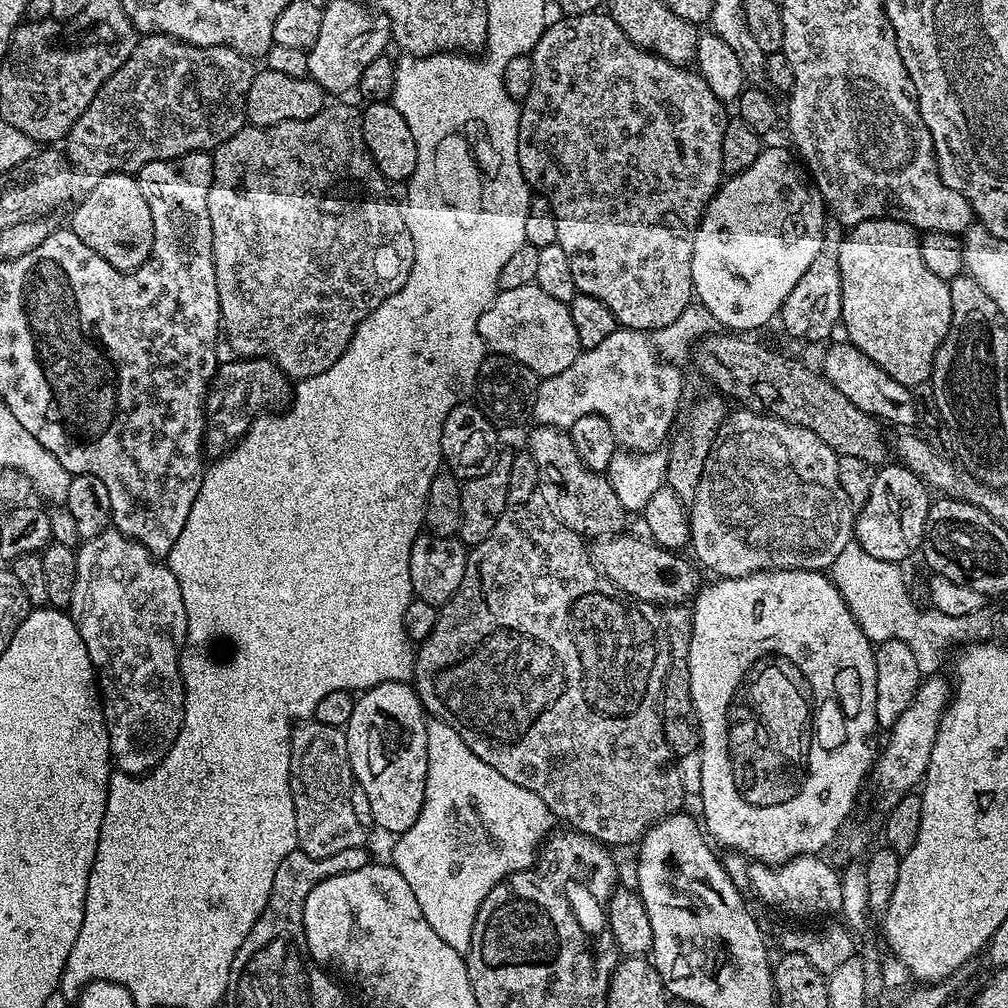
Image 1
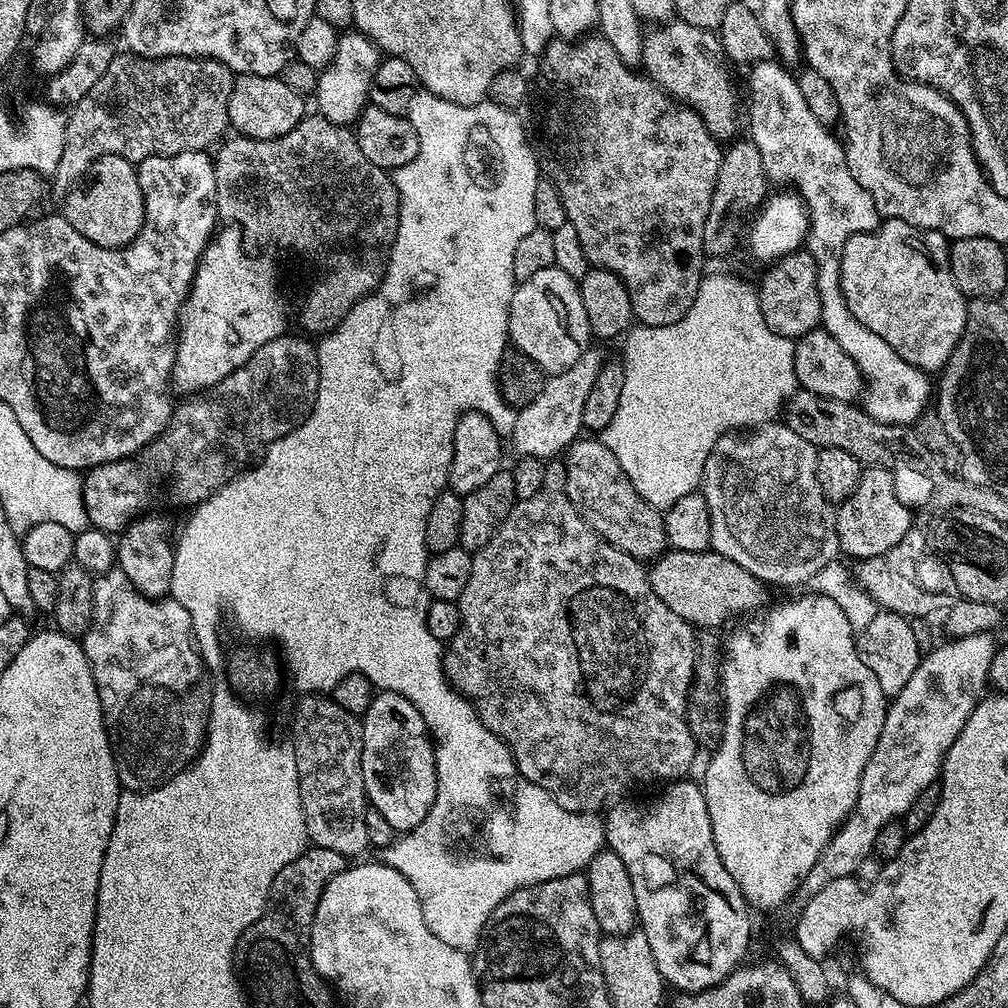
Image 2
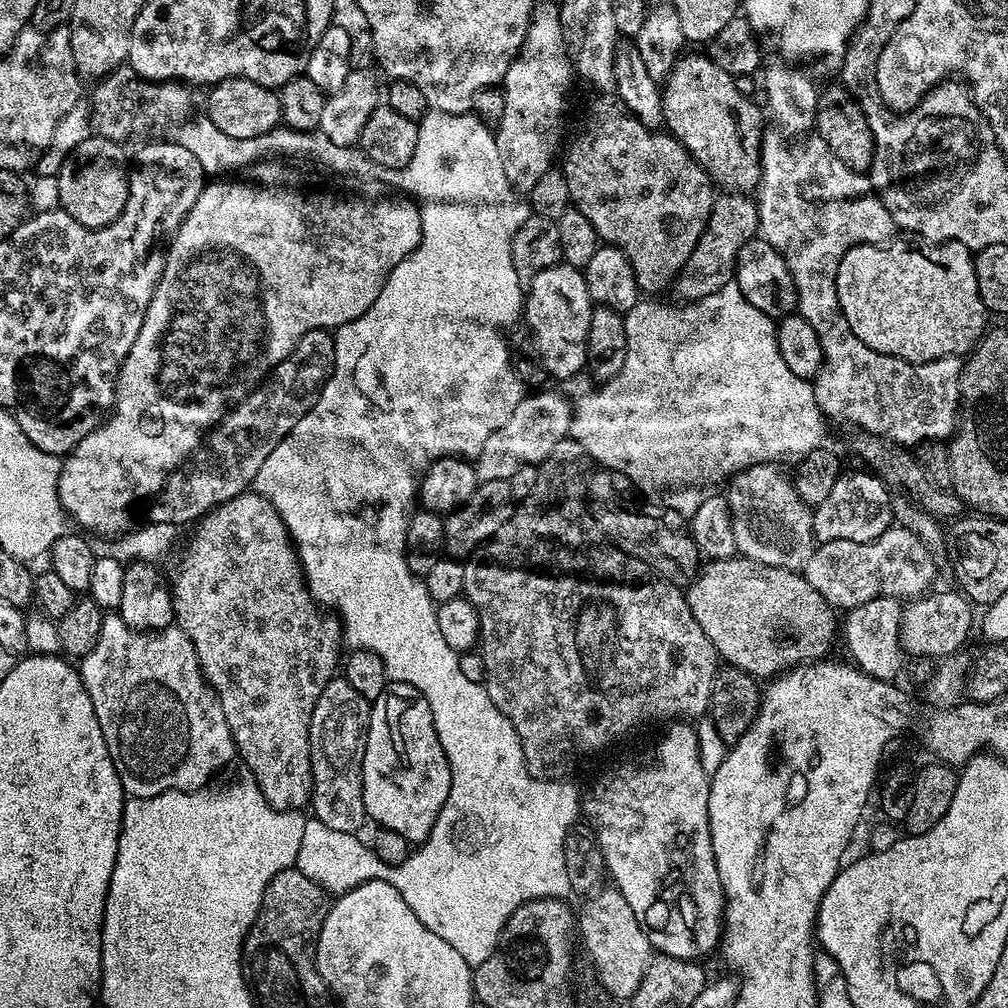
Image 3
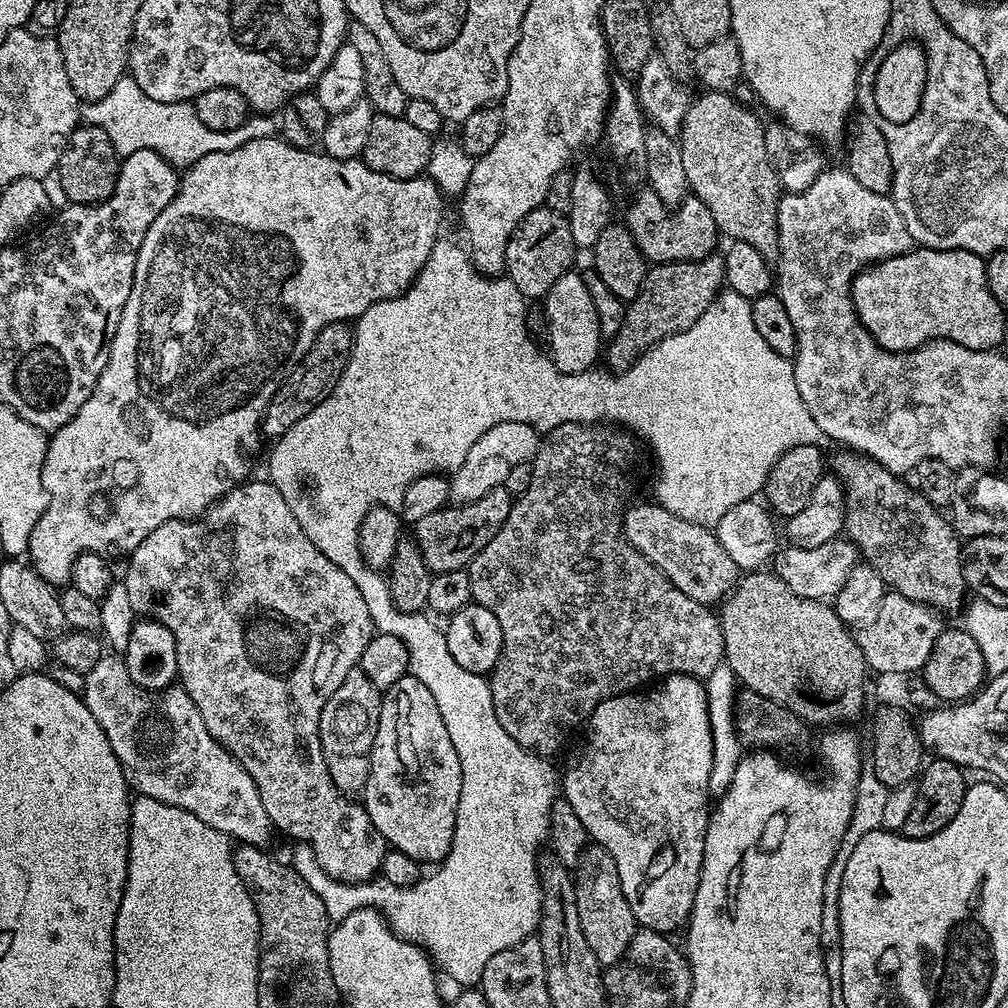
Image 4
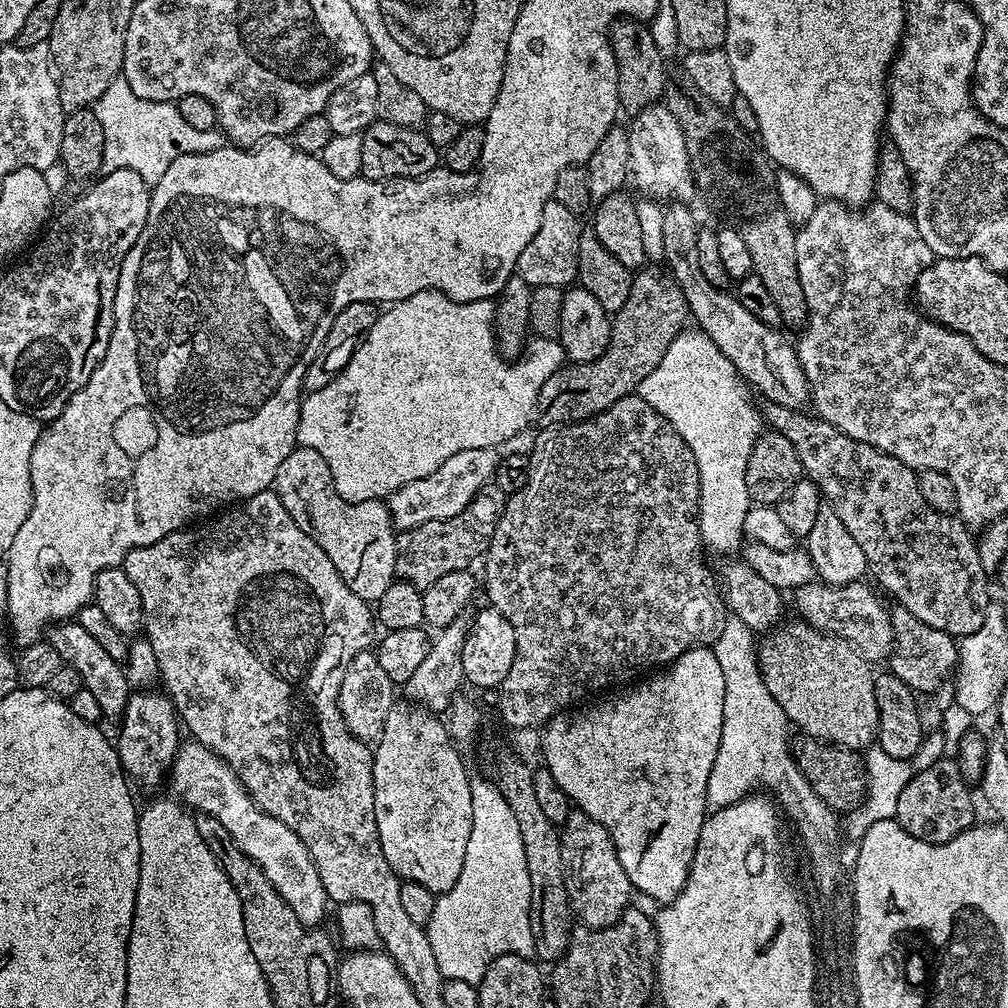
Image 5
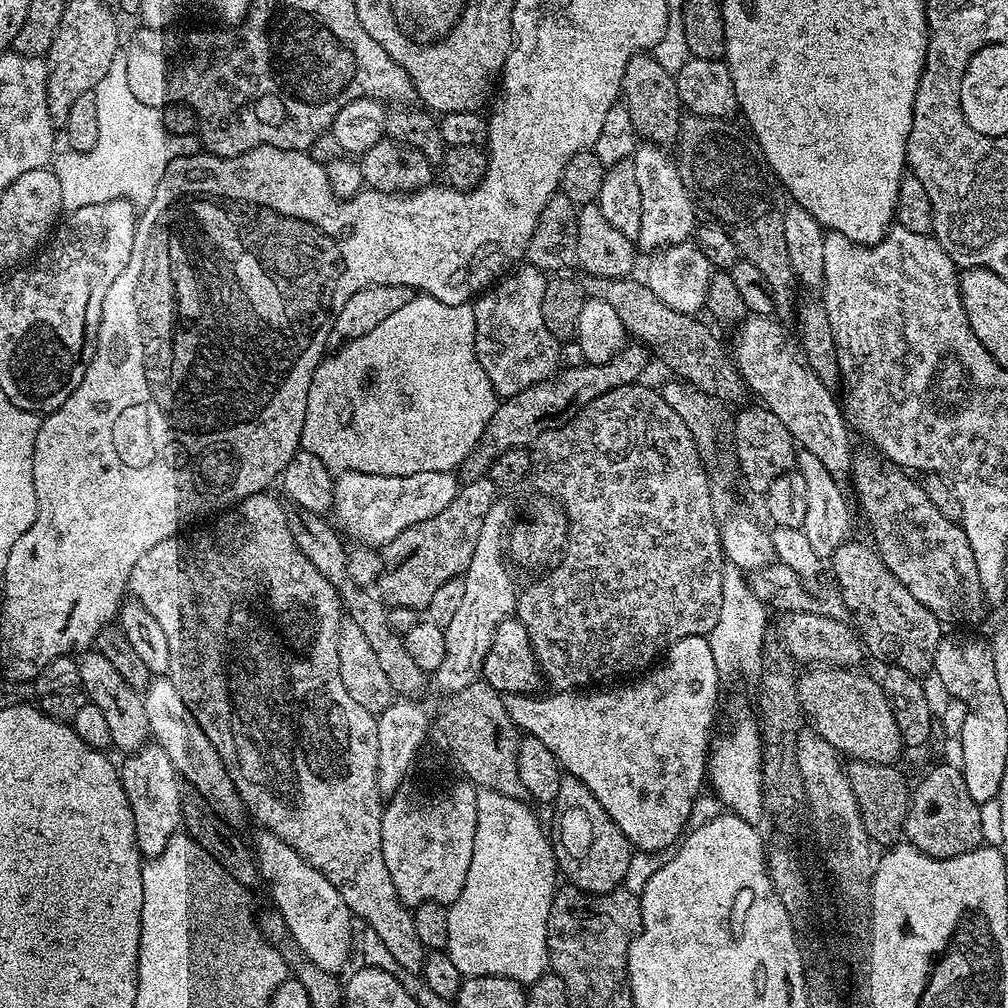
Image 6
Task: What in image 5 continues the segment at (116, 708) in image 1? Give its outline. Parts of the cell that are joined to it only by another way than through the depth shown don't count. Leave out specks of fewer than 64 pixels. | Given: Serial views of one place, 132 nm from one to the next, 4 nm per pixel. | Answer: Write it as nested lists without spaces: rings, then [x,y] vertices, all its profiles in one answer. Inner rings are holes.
[[[181,743],[176,759],[172,761],[170,784],[171,780],[172,788],[177,792],[175,795],[184,796],[183,803],[189,809],[210,814],[210,818],[218,818],[218,822],[230,830],[230,838],[234,838],[238,850],[242,850],[263,870],[266,878],[270,878],[270,886],[282,894],[301,922],[306,926],[321,923],[319,920],[330,907],[330,901],[322,886],[322,878],[318,878],[318,870],[310,858],[310,850],[302,838],[298,838],[298,834],[286,826],[286,822],[278,822],[278,818],[266,814],[254,803],[226,761],[201,744]]]

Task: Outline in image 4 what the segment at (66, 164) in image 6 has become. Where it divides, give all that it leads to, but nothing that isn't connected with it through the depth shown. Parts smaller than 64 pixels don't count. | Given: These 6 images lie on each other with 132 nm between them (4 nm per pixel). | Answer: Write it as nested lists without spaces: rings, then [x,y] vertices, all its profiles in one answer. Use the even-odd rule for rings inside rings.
[[[128,74],[114,82],[114,90],[110,90],[106,98],[85,103],[82,120],[98,126],[108,135],[117,156],[129,156],[134,154],[134,150],[154,150],[174,166],[187,166],[211,152],[238,150],[238,146],[246,146],[246,142],[254,138],[275,136],[278,132],[277,121],[268,114],[253,115],[234,130],[210,130],[210,126],[198,119],[191,102],[158,102],[146,95]]]

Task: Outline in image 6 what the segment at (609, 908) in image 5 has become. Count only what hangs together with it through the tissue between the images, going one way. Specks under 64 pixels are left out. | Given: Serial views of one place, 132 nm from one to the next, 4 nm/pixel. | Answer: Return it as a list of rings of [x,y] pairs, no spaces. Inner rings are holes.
[[[564,774],[560,777],[558,794],[554,801],[555,808],[550,836],[557,869],[563,875],[565,872],[572,879],[569,881],[583,892],[599,894],[612,892],[613,889],[621,887],[631,864],[634,849],[626,834],[618,830],[602,802],[594,798],[594,794],[577,776]]]

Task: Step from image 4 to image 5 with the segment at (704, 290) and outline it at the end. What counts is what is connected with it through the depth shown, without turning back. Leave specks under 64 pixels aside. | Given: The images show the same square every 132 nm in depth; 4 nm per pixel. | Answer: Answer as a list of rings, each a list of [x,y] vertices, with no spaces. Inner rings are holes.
[[[640,270],[633,275],[630,295],[626,297],[626,306],[622,306],[622,310],[614,313],[614,319],[611,321],[612,338],[604,353],[596,359],[600,366],[594,370],[591,367],[590,370],[580,370],[582,386],[588,388],[590,396],[598,398],[598,411],[600,412],[614,406],[614,402],[618,402],[624,396],[633,395],[639,389],[642,378],[646,378],[646,374],[650,374],[650,370],[654,370],[654,366],[662,362],[662,354],[666,354],[670,342],[674,342],[676,335],[685,327],[684,319],[686,321],[689,319],[690,313],[686,298],[671,275],[659,276],[656,272],[648,271]]]

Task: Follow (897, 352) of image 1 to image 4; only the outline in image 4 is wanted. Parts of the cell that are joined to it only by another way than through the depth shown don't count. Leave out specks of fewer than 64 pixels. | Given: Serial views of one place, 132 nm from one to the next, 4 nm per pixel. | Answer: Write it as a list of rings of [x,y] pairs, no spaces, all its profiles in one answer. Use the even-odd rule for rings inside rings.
[[[916,246],[897,256],[869,264],[852,279],[852,304],[856,307],[862,326],[872,335],[874,342],[891,352],[909,352],[931,340],[949,340],[970,350],[990,352],[999,349],[999,344],[1004,340],[1006,310],[998,306],[998,298],[990,294],[990,286],[986,282],[985,257],[970,250]]]

